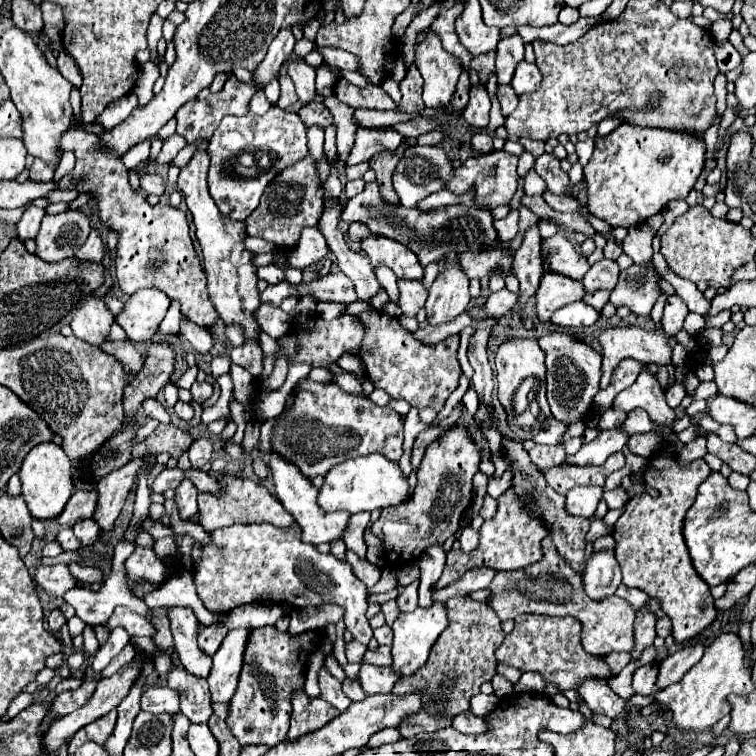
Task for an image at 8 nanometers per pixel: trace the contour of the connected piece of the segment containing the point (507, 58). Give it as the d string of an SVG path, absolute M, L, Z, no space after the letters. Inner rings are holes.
M520 35L506 37L498 43L496 49L496 69L498 69L498 83L510 83L514 77L516 65L524 59L524 41Z

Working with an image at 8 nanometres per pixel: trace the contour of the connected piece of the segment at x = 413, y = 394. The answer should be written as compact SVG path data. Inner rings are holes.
M364 311L358 313L358 319L362 319L362 325L366 327L366 335L362 339L362 347L358 347L358 351L350 351L350 355L360 359L364 373L370 377L374 387L382 387L390 397L402 397L414 407L432 407L434 411L442 411L444 401L458 387L458 379L462 375L456 359L458 335L428 347L406 331L396 317L390 317L384 311Z

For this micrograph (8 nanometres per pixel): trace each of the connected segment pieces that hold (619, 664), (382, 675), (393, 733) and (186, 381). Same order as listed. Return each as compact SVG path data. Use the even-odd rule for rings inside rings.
M622 651L622 653L614 653L614 655L604 655L602 659L604 659L604 663L608 663L608 667L612 667L614 675L618 675L628 665L630 655L626 651Z
M368 663L361 664L359 683L366 695L390 693L396 681L398 681L398 675L394 675L394 669L390 669L390 667L379 667Z
M394 727L392 729L382 729L368 741L368 747L382 747L382 745L388 745L388 743L396 743L398 739L402 739L398 729L394 729Z
M195 365L193 367L190 367L178 380L177 387L178 388L184 388L184 389L190 389L192 384L197 378L198 374L198 366Z

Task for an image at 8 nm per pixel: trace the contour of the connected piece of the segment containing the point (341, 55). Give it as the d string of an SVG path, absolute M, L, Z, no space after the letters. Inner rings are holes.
M316 47L316 51L322 55L326 65L356 71L356 57L352 53L342 51L342 49L334 49L334 47Z

